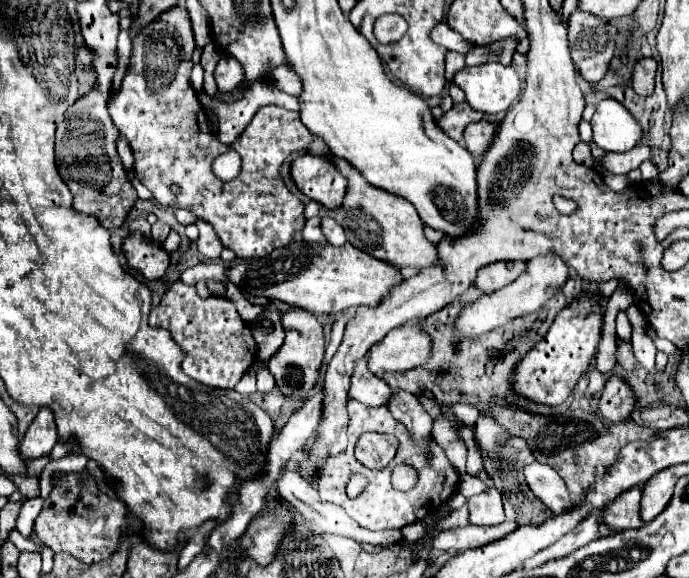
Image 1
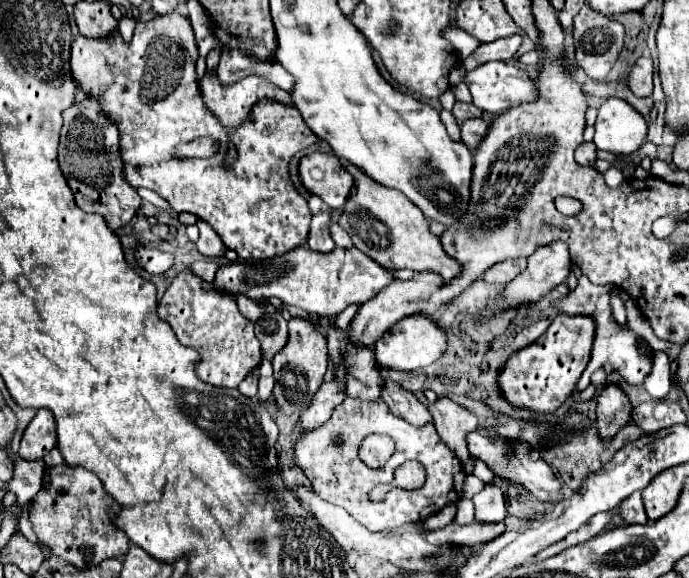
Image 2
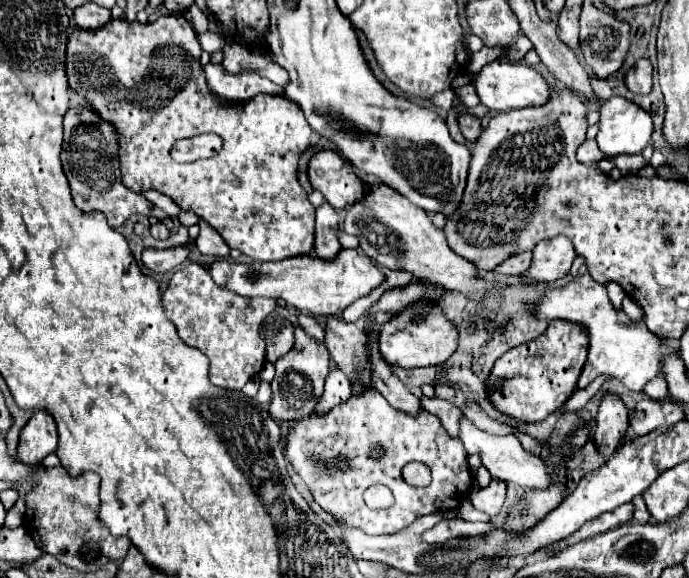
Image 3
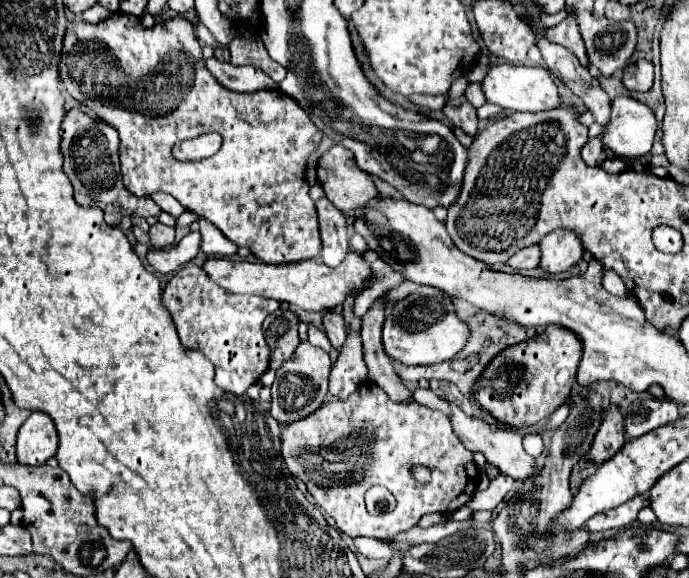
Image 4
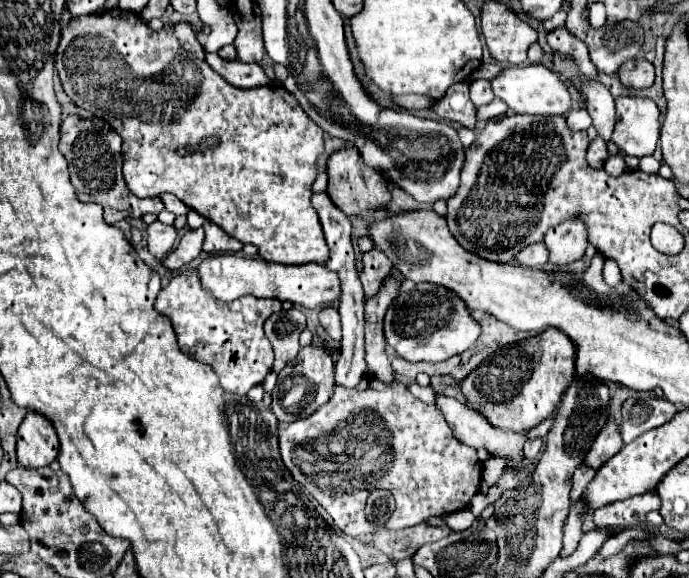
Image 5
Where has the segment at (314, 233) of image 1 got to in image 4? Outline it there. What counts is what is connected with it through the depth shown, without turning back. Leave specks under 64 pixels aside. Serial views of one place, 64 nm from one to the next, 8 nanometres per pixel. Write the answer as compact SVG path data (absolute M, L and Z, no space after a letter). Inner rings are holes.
M328 198L318 200L316 210L322 238L320 258L328 266L338 266L346 258L346 252L350 252L346 234L346 216L338 208L334 208L334 204L330 204Z

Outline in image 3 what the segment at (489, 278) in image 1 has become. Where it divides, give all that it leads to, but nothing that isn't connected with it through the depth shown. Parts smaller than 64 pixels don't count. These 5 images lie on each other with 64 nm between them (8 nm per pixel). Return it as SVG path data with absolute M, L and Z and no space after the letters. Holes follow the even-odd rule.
M526 252L518 254L518 256L512 256L512 258L504 260L502 264L498 264L492 272L496 276L518 276L518 274L522 274L530 266L530 256L532 254L526 254Z

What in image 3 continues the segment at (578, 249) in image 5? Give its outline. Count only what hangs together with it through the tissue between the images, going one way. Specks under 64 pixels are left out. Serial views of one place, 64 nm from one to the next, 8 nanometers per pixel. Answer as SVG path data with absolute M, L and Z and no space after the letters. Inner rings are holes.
M564 236L542 240L532 252L530 268L522 272L522 282L526 286L556 282L568 274L574 258L574 246Z

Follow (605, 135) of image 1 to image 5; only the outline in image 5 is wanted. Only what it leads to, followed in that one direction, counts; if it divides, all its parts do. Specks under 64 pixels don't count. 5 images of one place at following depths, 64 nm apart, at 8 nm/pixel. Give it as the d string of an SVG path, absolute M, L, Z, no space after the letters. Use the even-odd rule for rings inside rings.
M618 96L616 98L616 126L611 141L626 156L650 156L658 140L660 112L648 98Z

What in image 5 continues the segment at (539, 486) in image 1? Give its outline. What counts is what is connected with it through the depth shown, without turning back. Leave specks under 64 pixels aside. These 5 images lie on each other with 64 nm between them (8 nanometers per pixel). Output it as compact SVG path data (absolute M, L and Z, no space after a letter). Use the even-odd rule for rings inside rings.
M438 394L438 396L436 396L436 406L442 410L442 414L446 416L446 420L448 420L448 424L450 424L450 428L452 428L452 432L454 432L454 436L456 436L462 444L466 444L466 446L470 446L470 448L476 448L476 450L478 450L478 448L486 448L486 450L492 454L492 458L504 458L504 460L506 460L506 466L508 466L510 470L520 470L520 468L524 468L526 456L524 456L524 452L522 452L522 446L524 446L524 442L526 442L526 432L512 432L512 430L496 428L496 426L492 426L484 416L480 416L478 412L474 412L470 406L458 402L456 398L448 398L448 396Z

